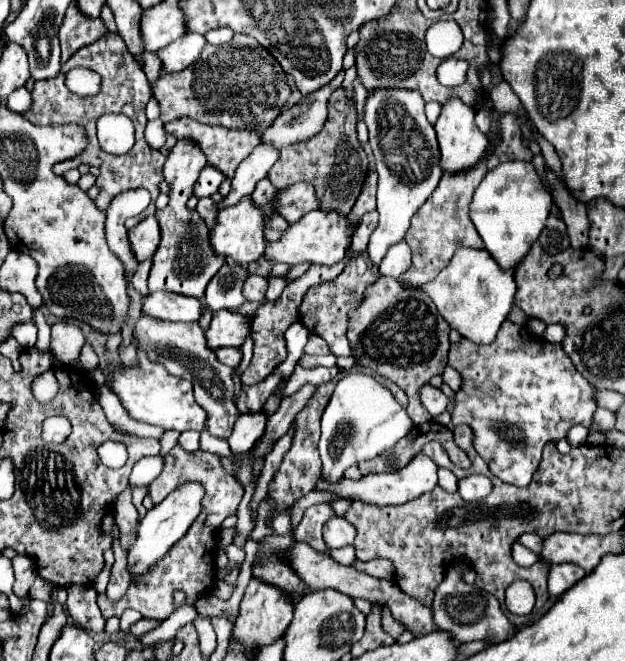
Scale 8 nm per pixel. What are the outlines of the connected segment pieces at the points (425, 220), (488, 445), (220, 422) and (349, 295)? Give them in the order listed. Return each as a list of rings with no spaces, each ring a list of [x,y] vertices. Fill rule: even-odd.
[[[486,147],[484,157],[470,171],[444,173],[436,191],[428,197],[428,201],[412,217],[412,225],[410,225],[410,229],[404,237],[404,241],[412,249],[412,265],[402,275],[404,283],[410,283],[412,287],[420,287],[420,285],[430,283],[450,263],[450,259],[452,259],[452,255],[456,253],[458,247],[484,249],[484,243],[480,241],[480,235],[476,235],[476,227],[472,227],[468,207],[470,207],[474,189],[480,185],[482,177],[488,173],[488,169],[486,169],[488,149],[490,147]]]
[[[504,321],[496,339],[484,347],[476,347],[474,343],[468,343],[468,339],[462,339],[458,345],[450,347],[448,365],[462,375],[462,387],[456,393],[452,423],[468,425],[474,431],[476,453],[488,463],[492,475],[508,485],[528,487],[540,463],[540,453],[544,445],[550,441],[556,443],[566,437],[572,425],[590,427],[592,423],[592,415],[596,411],[596,401],[592,399],[594,387],[586,383],[576,367],[572,367],[572,361],[568,359],[568,355],[564,355],[560,343],[548,343],[546,339],[538,339],[528,331],[528,327]],[[500,423],[506,427],[518,427],[510,429],[510,441],[506,433],[500,433]]]
[[[140,315],[136,329],[136,347],[144,347],[150,359],[162,363],[172,375],[188,379],[194,385],[194,395],[200,407],[208,413],[206,429],[216,437],[230,437],[234,421],[238,417],[236,403],[234,403],[234,383],[232,383],[232,369],[224,367],[212,349],[204,343],[204,333],[198,321],[192,323],[156,323],[156,319],[144,319]]]
[[[360,253],[356,257],[352,257],[344,271],[332,279],[332,281],[326,281],[322,285],[316,285],[316,287],[310,287],[302,299],[302,305],[300,305],[300,323],[306,325],[306,329],[310,333],[316,333],[320,335],[322,339],[328,341],[328,347],[330,351],[338,357],[338,355],[346,355],[350,357],[350,343],[346,339],[346,321],[348,321],[348,311],[356,309],[360,305],[360,299],[362,299],[362,293],[364,289],[368,287],[368,283],[374,283],[376,279],[380,277],[380,271],[378,267],[368,259],[368,253]]]

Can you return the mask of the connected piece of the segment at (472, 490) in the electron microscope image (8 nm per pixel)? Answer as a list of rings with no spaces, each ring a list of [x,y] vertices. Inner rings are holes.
[[[478,474],[470,475],[458,482],[458,492],[466,503],[481,501],[492,488],[490,479]]]

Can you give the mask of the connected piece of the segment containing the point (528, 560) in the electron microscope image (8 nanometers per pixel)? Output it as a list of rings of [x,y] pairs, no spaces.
[[[514,543],[514,547],[512,547],[512,557],[514,557],[514,561],[516,561],[518,565],[522,565],[522,567],[532,567],[536,561],[540,561],[540,557],[538,557],[536,553],[528,551],[526,547],[520,547],[520,543]]]

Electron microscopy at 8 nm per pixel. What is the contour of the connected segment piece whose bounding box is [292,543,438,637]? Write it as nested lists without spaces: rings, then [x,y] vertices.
[[[296,543],[296,547],[292,547],[292,567],[296,567],[296,573],[310,585],[310,589],[332,587],[332,589],[338,589],[350,597],[368,599],[370,603],[380,603],[382,607],[388,607],[392,617],[398,623],[402,623],[406,631],[414,633],[414,637],[422,637],[422,635],[428,635],[432,631],[438,631],[438,627],[434,623],[432,607],[426,607],[426,605],[418,603],[416,599],[412,599],[410,595],[406,595],[392,579],[376,579],[372,575],[364,575],[362,571],[356,571],[354,567],[340,565],[340,563],[332,561],[328,555],[316,553],[306,543]]]

